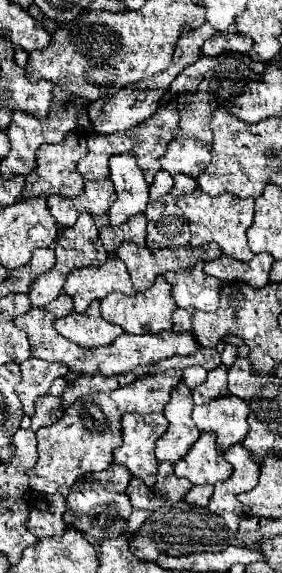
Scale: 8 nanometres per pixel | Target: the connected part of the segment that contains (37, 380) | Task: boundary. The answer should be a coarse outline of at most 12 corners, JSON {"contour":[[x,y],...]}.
{"contour":[[21,362],[17,394],[25,414],[33,416],[35,398],[47,394],[63,362]]}

